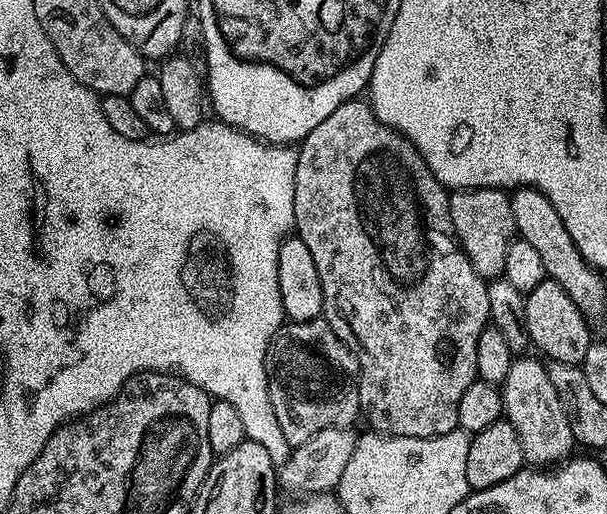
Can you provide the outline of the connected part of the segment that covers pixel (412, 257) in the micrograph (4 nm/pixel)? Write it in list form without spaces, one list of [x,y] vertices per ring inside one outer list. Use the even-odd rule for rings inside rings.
[[[353,99],[334,107],[310,135],[299,142],[294,171],[294,226],[295,236],[306,243],[310,255],[314,258],[314,267],[318,267],[318,283],[322,283],[323,320],[338,335],[344,346],[356,356],[360,368],[360,412],[363,420],[368,420],[373,430],[386,437],[437,437],[446,435],[458,426],[458,403],[466,387],[477,380],[476,356],[478,355],[478,335],[489,328],[490,299],[488,281],[474,271],[470,259],[460,250],[456,240],[450,211],[448,210],[449,190],[434,179],[426,159],[398,131],[386,127],[374,115],[371,105],[364,99]]]

